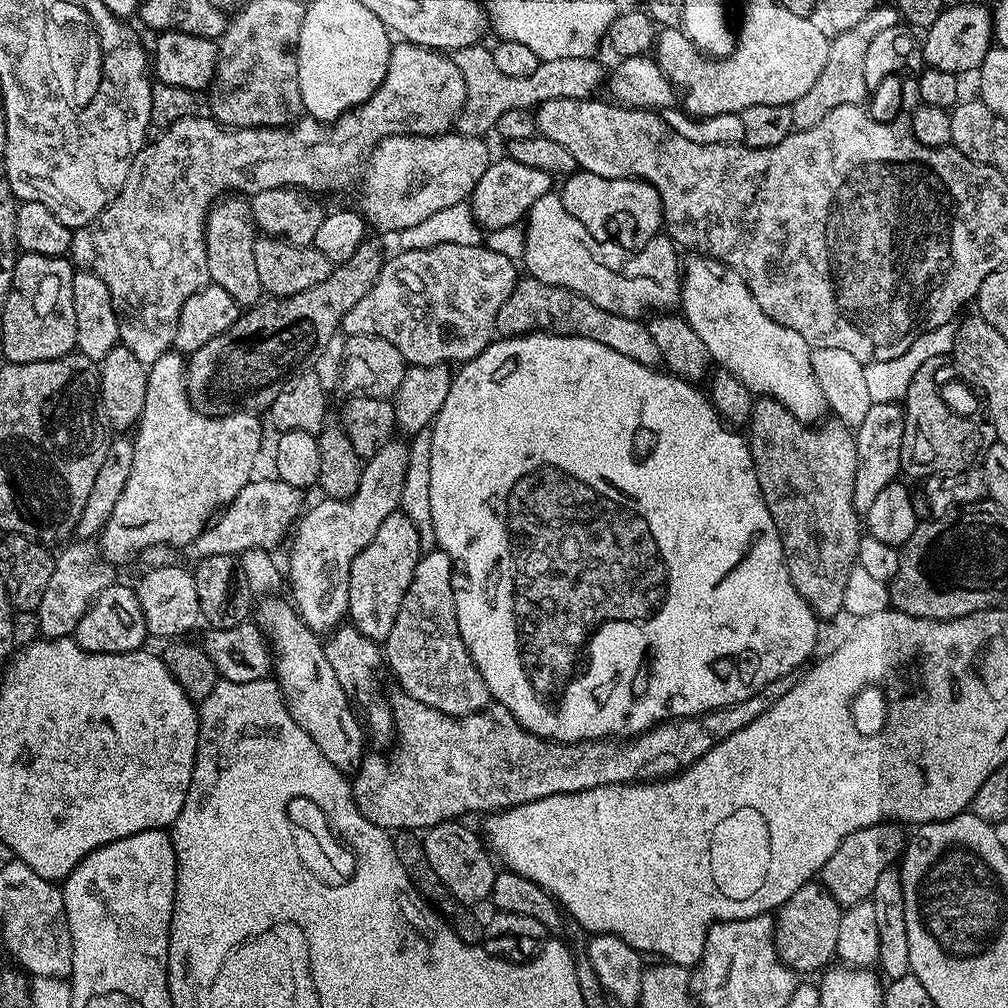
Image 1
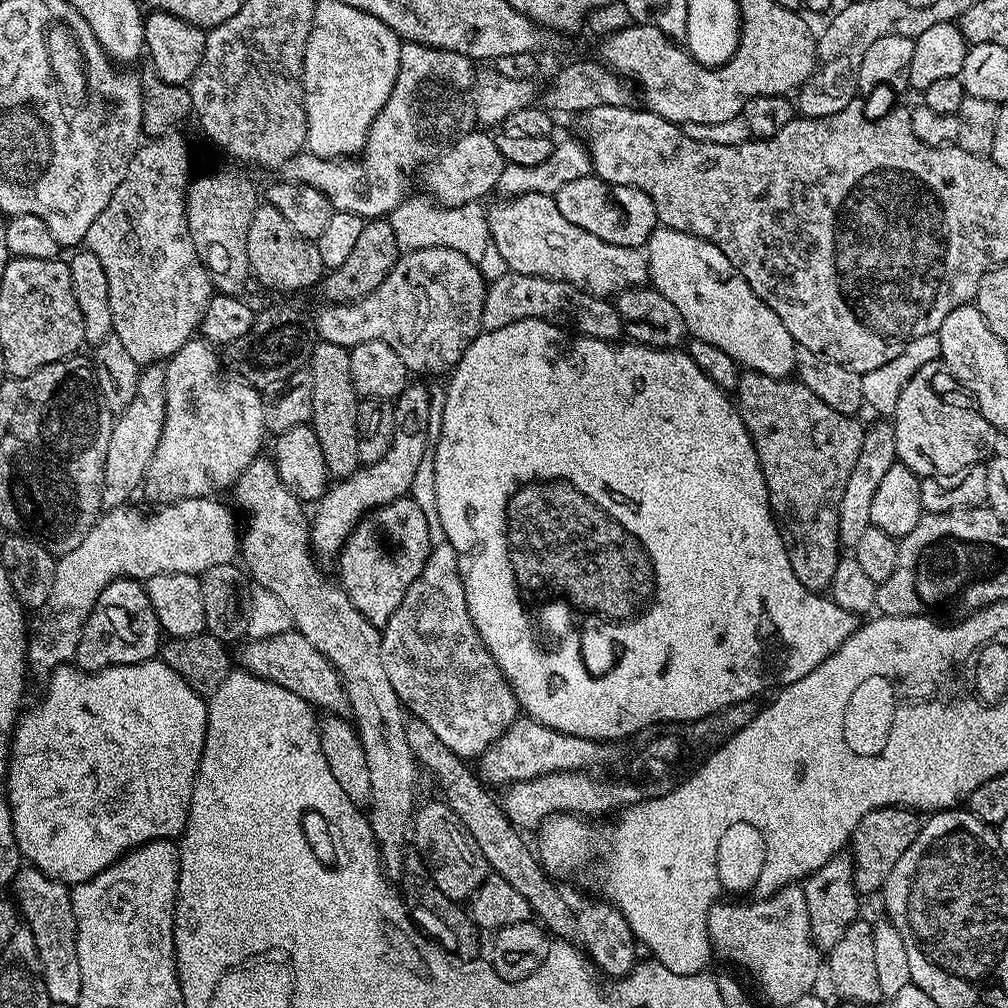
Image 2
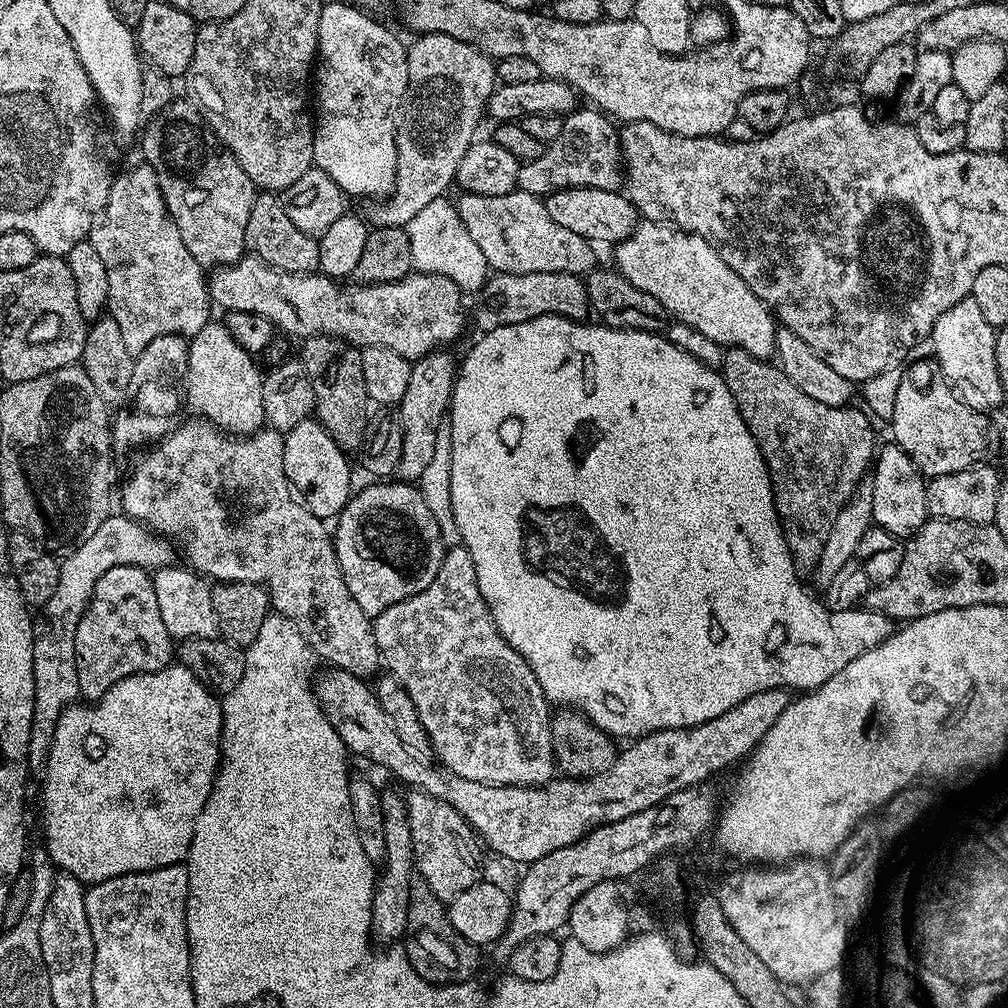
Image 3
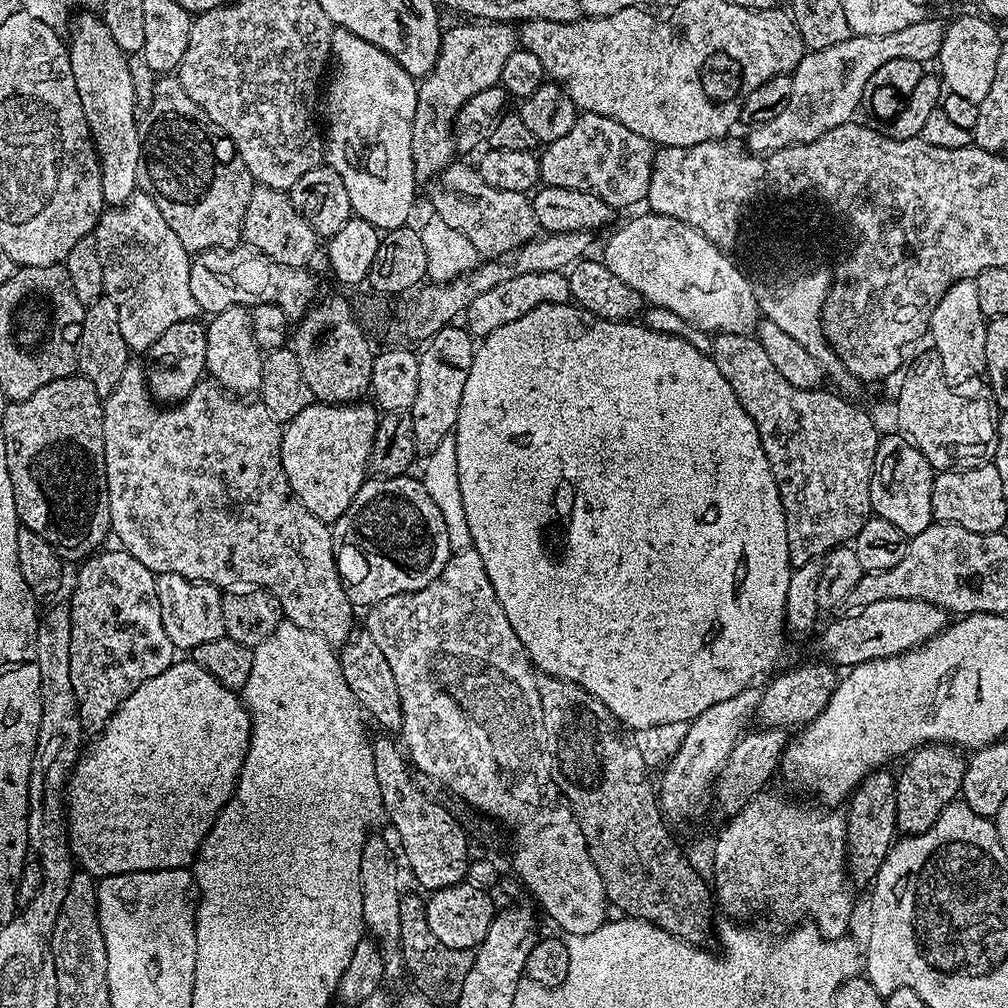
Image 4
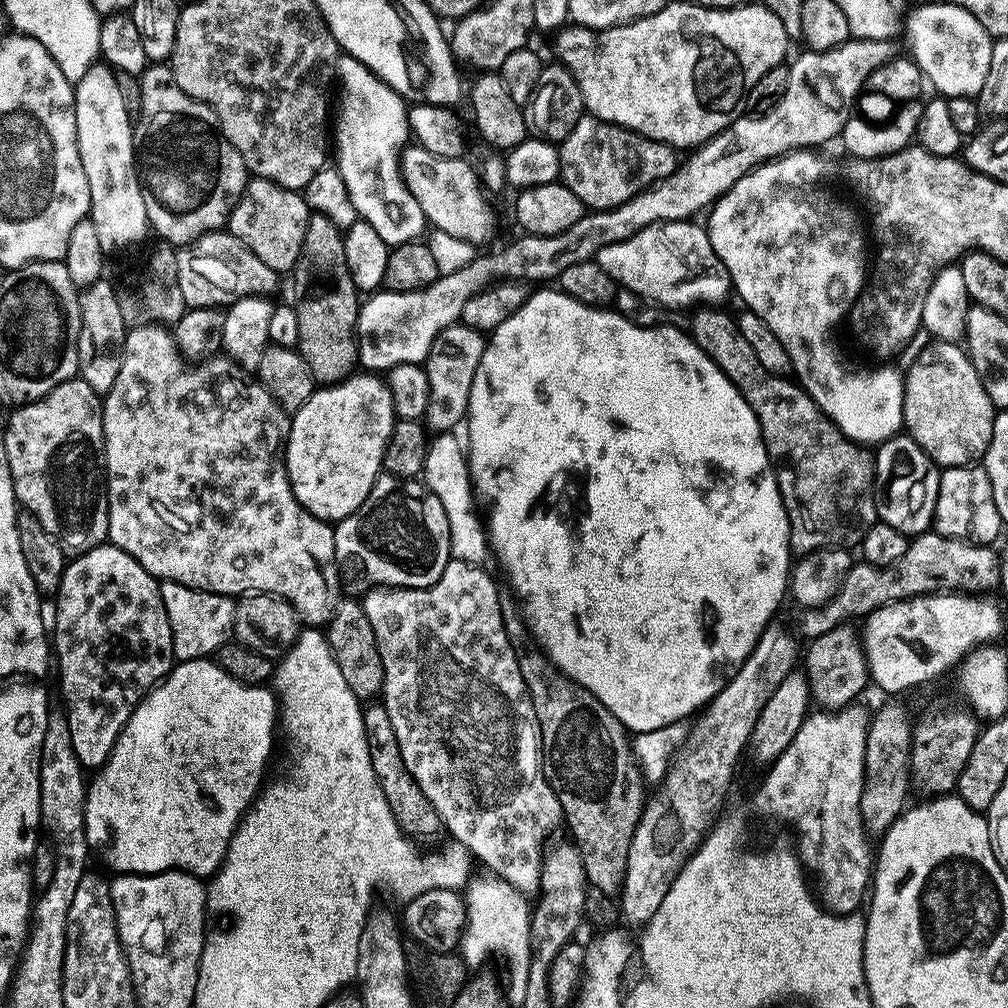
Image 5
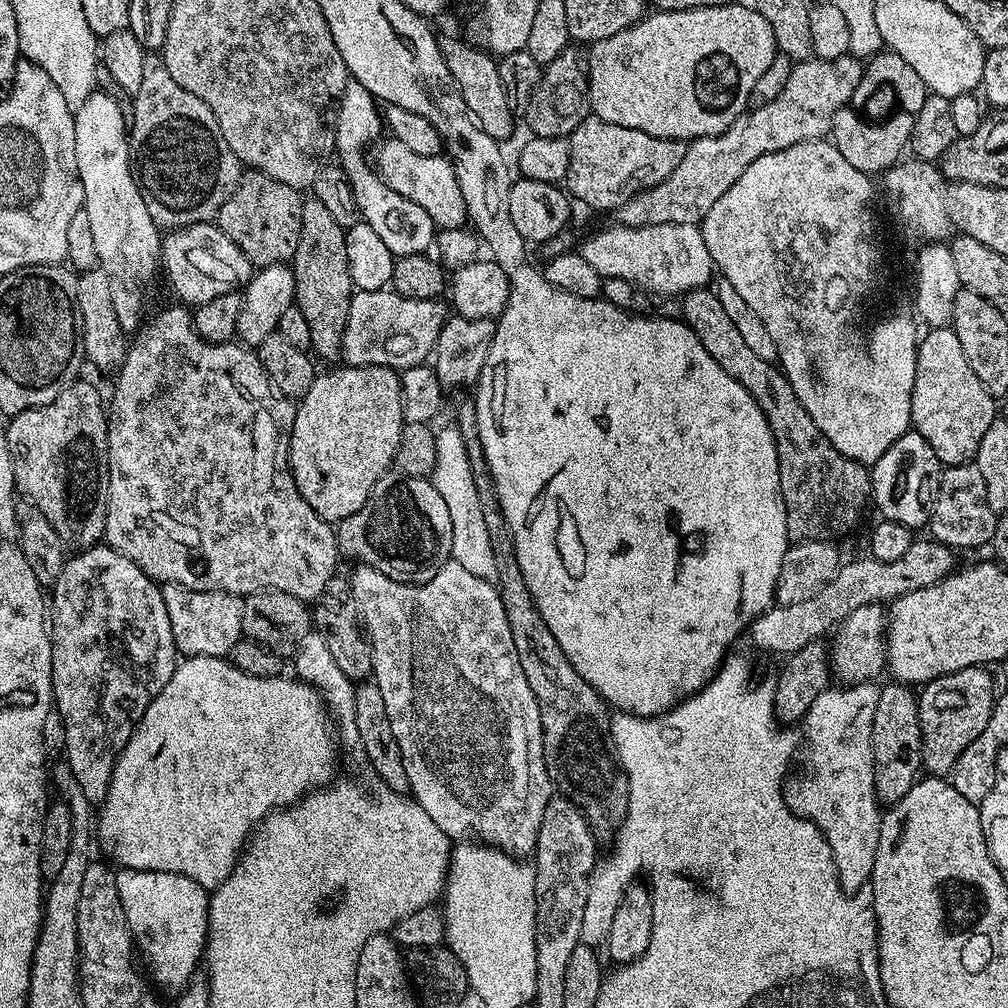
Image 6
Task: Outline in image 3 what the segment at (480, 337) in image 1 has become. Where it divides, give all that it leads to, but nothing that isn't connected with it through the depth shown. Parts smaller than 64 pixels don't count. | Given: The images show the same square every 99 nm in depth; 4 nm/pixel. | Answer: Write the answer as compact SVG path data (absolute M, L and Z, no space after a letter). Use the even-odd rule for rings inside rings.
M245 254L240 257L237 264L226 264L223 268L217 268L207 277L208 294L212 297L213 305L217 309L224 308L225 313L230 312L249 312L250 314L262 314L262 318L269 320L277 329L280 328L284 332L289 332L292 336L300 336L299 338L307 338L309 336L337 336L340 340L345 340L348 344L355 344L357 348L363 350L370 346L386 346L386 350L394 350L397 354L402 354L406 359L413 362L420 359L421 356L430 354L431 352L443 349L448 346L451 340L456 340L460 336L460 331L464 328L464 300L460 287L448 276L444 276L441 272L418 272L411 271L406 278L402 278L398 282L390 282L389 284L367 284L353 283L352 288L343 288L343 283L337 282L333 277L315 272L283 272L277 268L269 268L268 263L262 258Z

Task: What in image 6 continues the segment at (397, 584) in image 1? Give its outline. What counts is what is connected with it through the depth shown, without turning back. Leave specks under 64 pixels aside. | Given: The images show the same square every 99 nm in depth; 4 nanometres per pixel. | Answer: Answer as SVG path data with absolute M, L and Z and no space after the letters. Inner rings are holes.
M398 470L385 472L384 477L370 490L370 498L350 518L339 521L336 528L336 542L341 553L344 552L350 559L370 566L386 578L394 578L403 584L425 584L442 570L452 554L452 535L448 532L450 510L442 494L432 485L431 479L422 476L404 476Z

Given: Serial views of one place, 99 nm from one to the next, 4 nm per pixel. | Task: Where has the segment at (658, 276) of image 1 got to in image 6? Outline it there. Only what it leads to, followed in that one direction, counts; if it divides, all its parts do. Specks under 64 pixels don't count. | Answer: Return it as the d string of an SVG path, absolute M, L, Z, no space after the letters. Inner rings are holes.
M391 138L385 139L380 146L381 148L376 152L376 160L374 156L374 167L390 186L390 190L394 190L394 194L402 194L402 198L410 198L414 206L422 206L422 210L430 214L437 229L465 227L469 219L468 210L462 198L462 190L458 186L456 172L447 155L414 154L414 150L409 150L403 142Z

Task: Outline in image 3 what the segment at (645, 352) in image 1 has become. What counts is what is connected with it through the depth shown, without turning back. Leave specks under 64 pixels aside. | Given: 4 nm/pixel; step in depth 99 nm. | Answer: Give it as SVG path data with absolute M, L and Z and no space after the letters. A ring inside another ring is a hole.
M501 272L489 275L476 300L476 324L481 333L493 332L502 326L530 322L539 316L561 316L567 320L584 322L589 319L588 295L580 276L569 272L535 272L510 274Z

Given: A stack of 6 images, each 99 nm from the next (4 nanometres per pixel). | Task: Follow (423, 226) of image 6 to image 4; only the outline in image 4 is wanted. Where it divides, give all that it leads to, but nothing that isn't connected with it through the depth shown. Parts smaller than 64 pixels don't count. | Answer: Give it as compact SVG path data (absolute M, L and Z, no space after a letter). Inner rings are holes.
M333 27L332 30L332 55L330 57L334 67L331 69L332 81L326 84L326 100L328 96L328 128L326 124L326 163L329 168L338 173L342 178L342 183L346 186L346 191L350 194L350 206L353 213L361 216L366 222L370 222L376 228L389 232L395 228L405 227L412 216L412 207L416 204L416 167L412 157L412 119L416 109L416 89L417 81L390 54L382 51L377 44L366 42L366 38L358 38L358 34L350 34L350 30Z

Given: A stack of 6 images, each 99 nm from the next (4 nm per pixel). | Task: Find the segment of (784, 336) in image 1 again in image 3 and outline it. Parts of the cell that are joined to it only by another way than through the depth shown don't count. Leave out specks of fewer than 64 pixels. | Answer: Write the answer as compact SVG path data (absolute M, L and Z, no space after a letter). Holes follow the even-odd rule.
M644 220L637 223L625 240L615 245L614 252L617 264L615 267L620 275L638 286L638 290L654 294L654 298L658 298L658 302L662 302L662 306L668 311L669 317L686 322L686 326L694 326L694 330L714 338L714 342L746 350L746 354L754 354L754 358L759 360L768 360L775 353L778 324L773 313L754 294L754 290L750 290L750 286L746 286L746 282L742 282L742 278L738 278L738 274L734 274L734 270L726 266L726 262L722 262L710 242L695 236L693 232L683 232L667 222Z

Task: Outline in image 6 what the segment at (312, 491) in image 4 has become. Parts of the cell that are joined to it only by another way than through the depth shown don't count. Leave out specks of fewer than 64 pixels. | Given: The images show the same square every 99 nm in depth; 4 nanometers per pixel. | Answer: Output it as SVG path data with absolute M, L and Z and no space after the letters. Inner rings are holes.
M373 364L365 368L339 367L333 372L321 371L310 390L306 390L304 397L296 404L296 417L288 447L288 465L292 467L292 477L302 498L306 498L312 509L329 522L345 520L350 518L350 514L362 510L366 498L370 498L370 490L374 490L385 472L393 467L405 426L402 386L397 369Z

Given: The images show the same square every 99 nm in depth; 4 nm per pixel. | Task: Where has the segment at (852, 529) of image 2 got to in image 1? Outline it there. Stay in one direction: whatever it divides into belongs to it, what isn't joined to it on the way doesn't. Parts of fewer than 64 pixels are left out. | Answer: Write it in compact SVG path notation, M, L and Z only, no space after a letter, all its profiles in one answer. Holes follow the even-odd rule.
M897 402L872 404L866 419L854 430L858 466L854 470L854 510L865 513L885 486L897 483L902 469L902 438L904 437L904 410Z

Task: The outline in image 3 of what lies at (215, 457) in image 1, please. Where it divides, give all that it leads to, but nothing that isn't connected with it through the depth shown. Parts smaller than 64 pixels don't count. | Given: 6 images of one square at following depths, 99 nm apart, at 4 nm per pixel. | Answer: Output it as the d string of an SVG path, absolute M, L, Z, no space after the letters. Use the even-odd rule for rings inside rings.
M209 322L198 330L198 334L188 340L188 371L186 373L186 404L193 408L197 417L209 420L217 428L229 434L247 434L257 432L265 427L262 410L261 369L256 369L253 353L242 350L238 342L234 342L234 334L230 334L227 323Z

